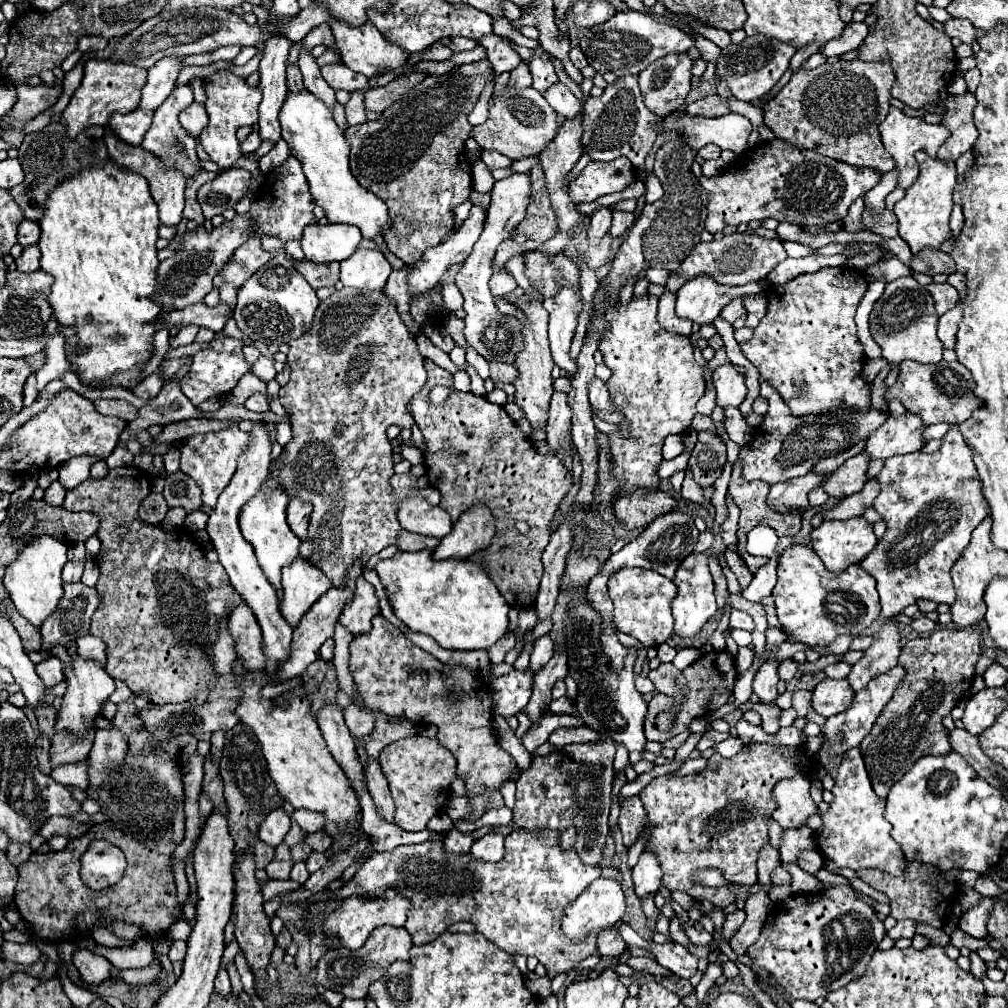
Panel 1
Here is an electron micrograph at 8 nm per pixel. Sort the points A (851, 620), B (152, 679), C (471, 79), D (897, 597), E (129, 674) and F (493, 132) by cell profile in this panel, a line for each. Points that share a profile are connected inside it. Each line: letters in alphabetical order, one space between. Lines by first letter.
A
B E
C
D
F

